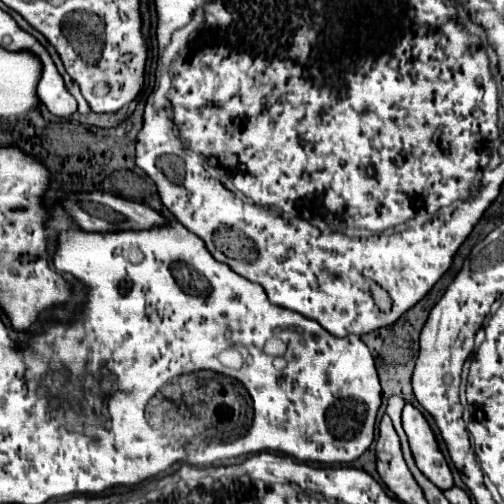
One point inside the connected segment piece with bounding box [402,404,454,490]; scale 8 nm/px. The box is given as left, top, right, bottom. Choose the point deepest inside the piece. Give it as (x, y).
(427, 453)

